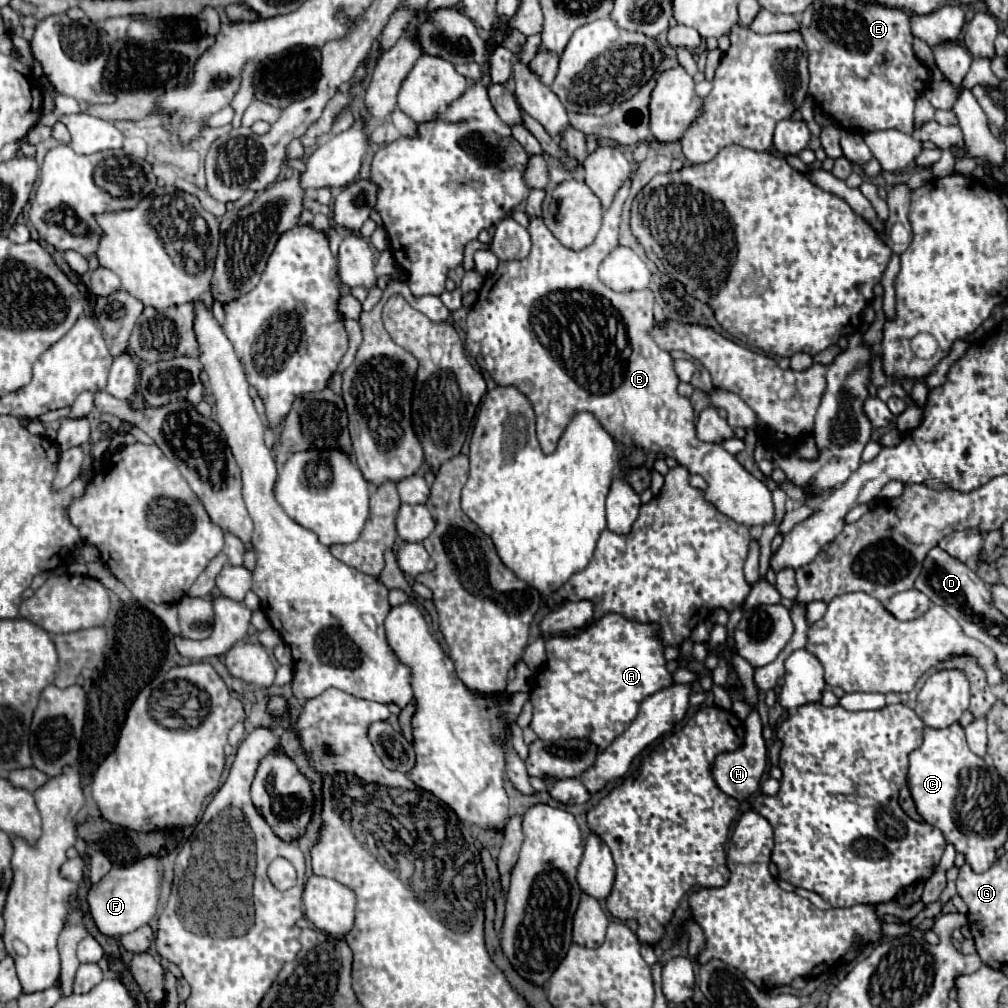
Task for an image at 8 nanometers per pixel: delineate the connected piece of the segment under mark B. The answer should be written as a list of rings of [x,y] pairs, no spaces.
[[[628,181],[616,195],[614,205],[604,213],[604,225],[596,243],[580,251],[564,247],[542,219],[530,219],[528,233],[532,237],[532,251],[520,261],[502,261],[496,273],[484,279],[478,301],[472,305],[466,319],[466,347],[480,369],[488,371],[498,385],[514,385],[530,399],[538,419],[538,441],[546,453],[556,449],[556,441],[576,411],[592,411],[614,441],[624,443],[626,447],[638,445],[644,451],[658,451],[666,457],[674,457],[692,475],[698,473],[706,479],[706,499],[714,503],[718,511],[746,527],[764,527],[772,523],[776,515],[772,491],[766,483],[750,475],[734,455],[722,449],[722,445],[704,443],[696,437],[694,409],[690,401],[676,391],[678,377],[672,367],[672,357],[668,351],[662,351],[650,335],[654,327],[654,293],[650,289],[614,293],[596,275],[600,261],[616,247],[620,209],[626,195]]]

